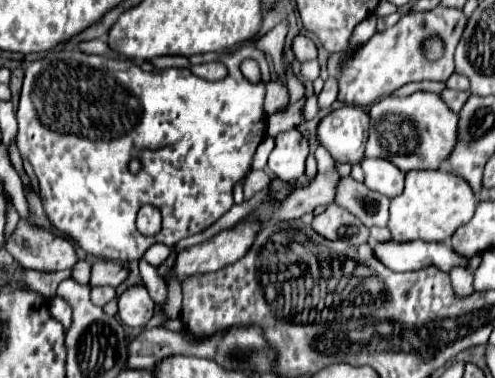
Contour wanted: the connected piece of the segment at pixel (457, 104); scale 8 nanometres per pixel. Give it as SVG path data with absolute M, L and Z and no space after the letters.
M445 88L445 90L441 92L441 100L443 100L453 112L459 112L459 110L461 110L461 106L463 106L465 100L467 100L467 96L469 96L469 92L457 92L457 90L449 90L449 88Z

